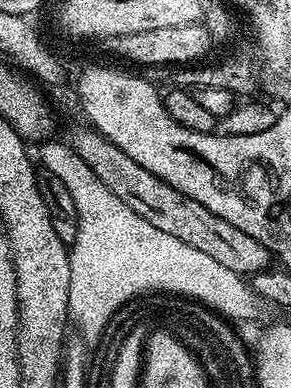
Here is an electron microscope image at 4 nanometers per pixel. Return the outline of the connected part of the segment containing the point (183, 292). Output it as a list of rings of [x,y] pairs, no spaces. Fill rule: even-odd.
[[[43,141],[36,150],[36,158],[45,173],[57,176],[68,188],[72,196],[72,204],[76,204],[78,217],[78,231],[74,237],[70,252],[70,287],[68,288],[68,308],[70,309],[69,321],[78,325],[81,341],[87,344],[97,343],[102,337],[108,320],[122,305],[133,303],[139,296],[147,292],[165,292],[167,295],[181,296],[193,299],[202,306],[209,308],[215,314],[226,320],[235,318],[238,322],[250,322],[264,309],[264,303],[254,292],[253,285],[248,284],[243,275],[237,274],[229,268],[218,264],[207,253],[176,240],[160,232],[153,224],[148,224],[142,216],[128,208],[127,204],[112,194],[97,179],[97,176],[88,164],[84,162],[69,146],[69,143]]]

